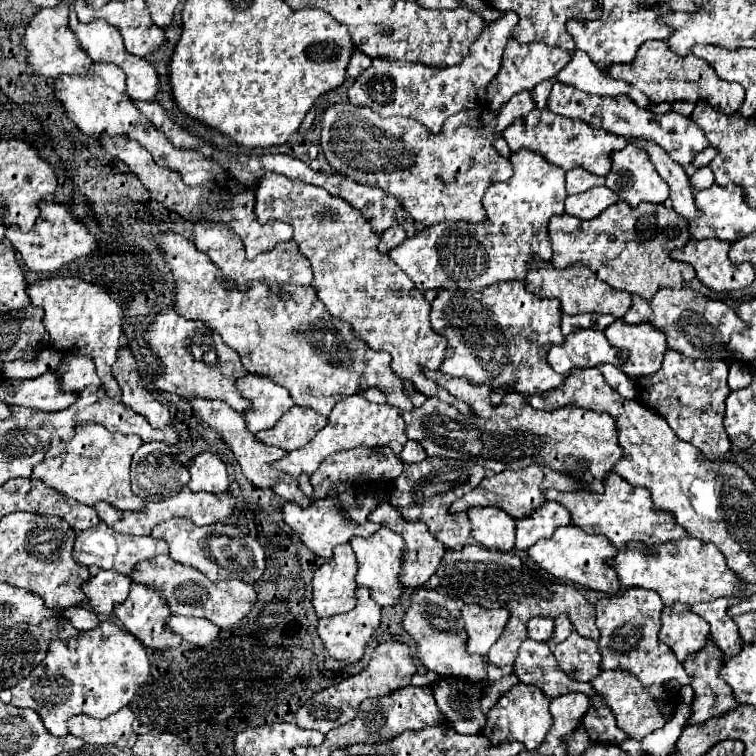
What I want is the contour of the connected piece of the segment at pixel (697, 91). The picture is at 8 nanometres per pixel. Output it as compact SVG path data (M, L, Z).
M646 41L634 61L630 61L630 65L612 65L608 69L608 75L614 79L622 79L626 81L630 87L640 89L642 93L646 93L646 97L652 103L674 103L674 101L710 101L710 105L714 105L716 109L724 111L724 113L736 113L742 103L744 103L744 89L738 83L728 83L722 81L714 69L710 69L710 63L696 57L696 55L686 55L680 57L674 51L670 51L670 47L666 45L666 41Z

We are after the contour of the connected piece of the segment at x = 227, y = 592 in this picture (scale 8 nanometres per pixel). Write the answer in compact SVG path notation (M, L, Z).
M158 555L154 559L142 561L130 575L130 579L146 585L156 585L156 589L164 589L164 597L168 601L168 607L174 615L186 615L186 617L204 617L212 623L216 623L222 629L230 629L240 619L244 619L254 603L256 603L256 591L250 583L244 583L240 579L226 579L226 581L210 581L204 573L200 573L194 567L184 567L176 563L168 555Z

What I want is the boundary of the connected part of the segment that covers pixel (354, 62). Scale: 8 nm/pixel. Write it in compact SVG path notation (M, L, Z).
M354 53L352 59L350 59L350 65L348 65L348 75L356 79L356 77L358 77L360 73L364 73L370 65L372 65L370 57L366 57L364 53Z

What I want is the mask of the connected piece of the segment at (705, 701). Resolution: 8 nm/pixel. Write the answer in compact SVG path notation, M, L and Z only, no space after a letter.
M708 639L706 647L694 657L684 663L684 669L694 679L694 715L690 717L690 725L702 723L710 717L720 717L738 707L738 701L734 701L734 693L730 693L730 687L726 681L718 679L718 673L722 669L722 653L720 649Z

